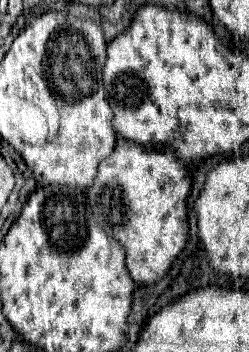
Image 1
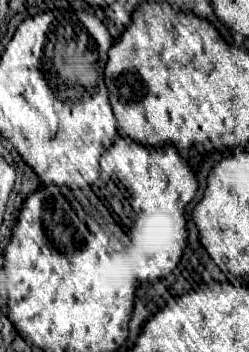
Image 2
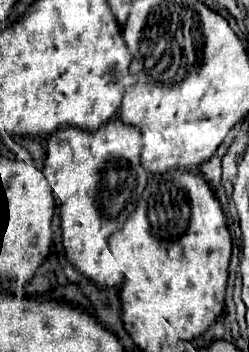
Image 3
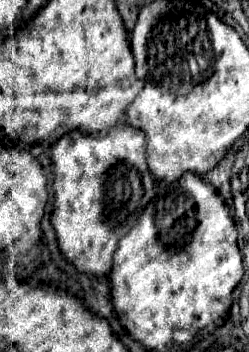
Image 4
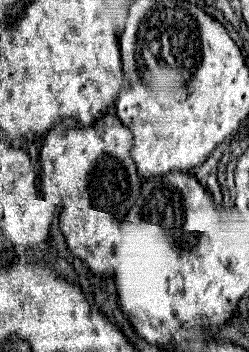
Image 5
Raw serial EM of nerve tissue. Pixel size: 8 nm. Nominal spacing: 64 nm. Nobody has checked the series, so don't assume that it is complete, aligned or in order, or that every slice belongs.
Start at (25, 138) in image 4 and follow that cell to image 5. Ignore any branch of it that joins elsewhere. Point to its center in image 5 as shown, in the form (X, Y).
(63, 61)

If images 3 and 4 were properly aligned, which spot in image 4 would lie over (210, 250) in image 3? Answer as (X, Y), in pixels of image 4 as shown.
(218, 260)

